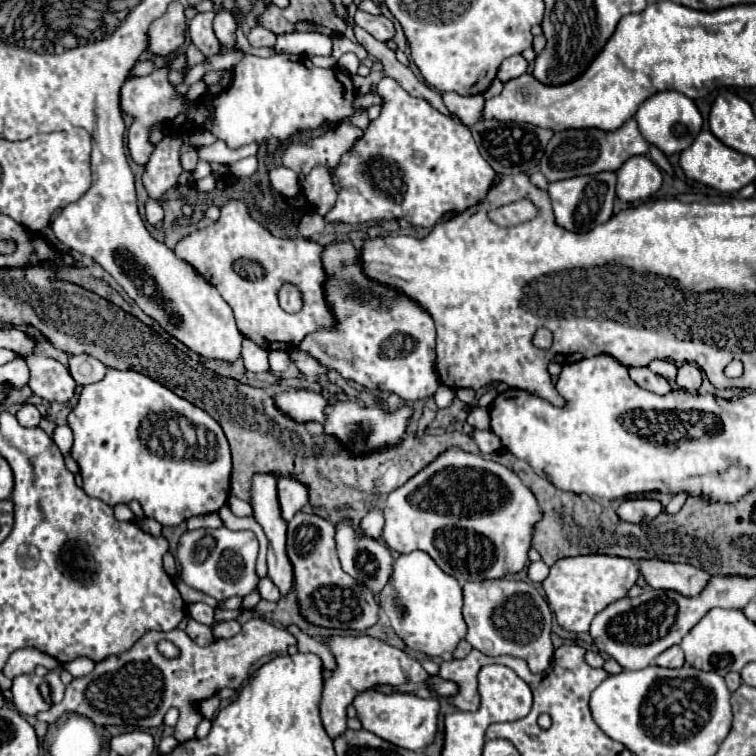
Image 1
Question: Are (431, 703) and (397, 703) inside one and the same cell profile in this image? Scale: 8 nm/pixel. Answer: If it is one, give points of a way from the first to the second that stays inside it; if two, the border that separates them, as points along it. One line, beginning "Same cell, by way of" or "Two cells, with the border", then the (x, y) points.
Same cell, by way of (414, 702)

